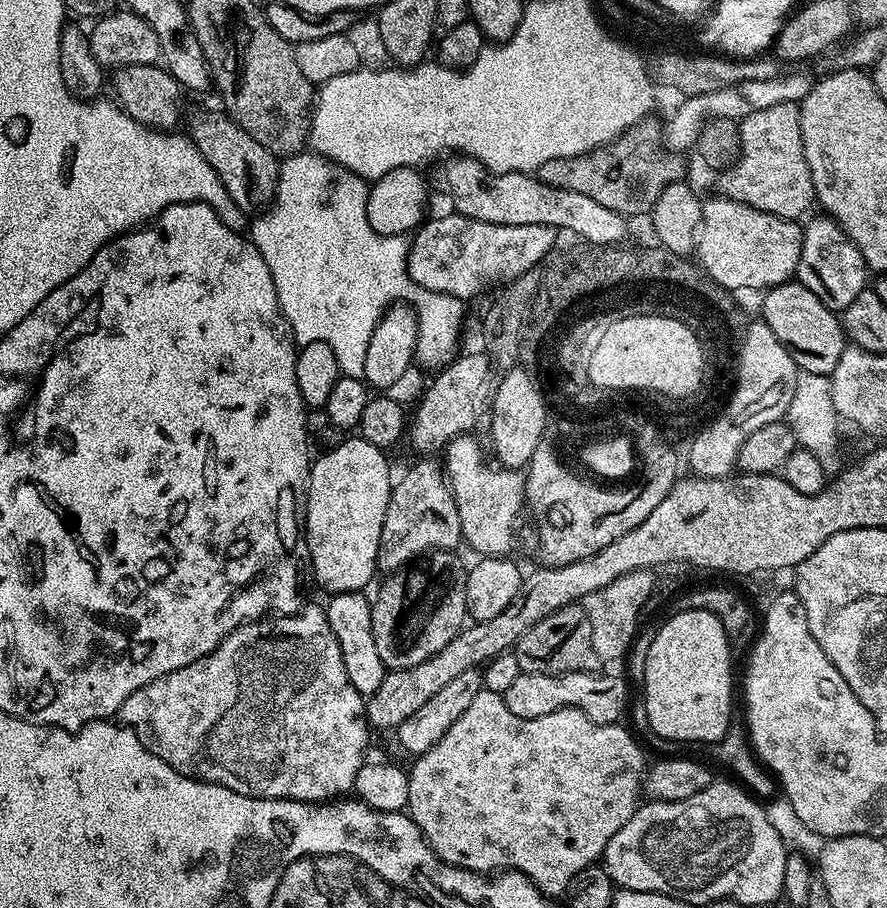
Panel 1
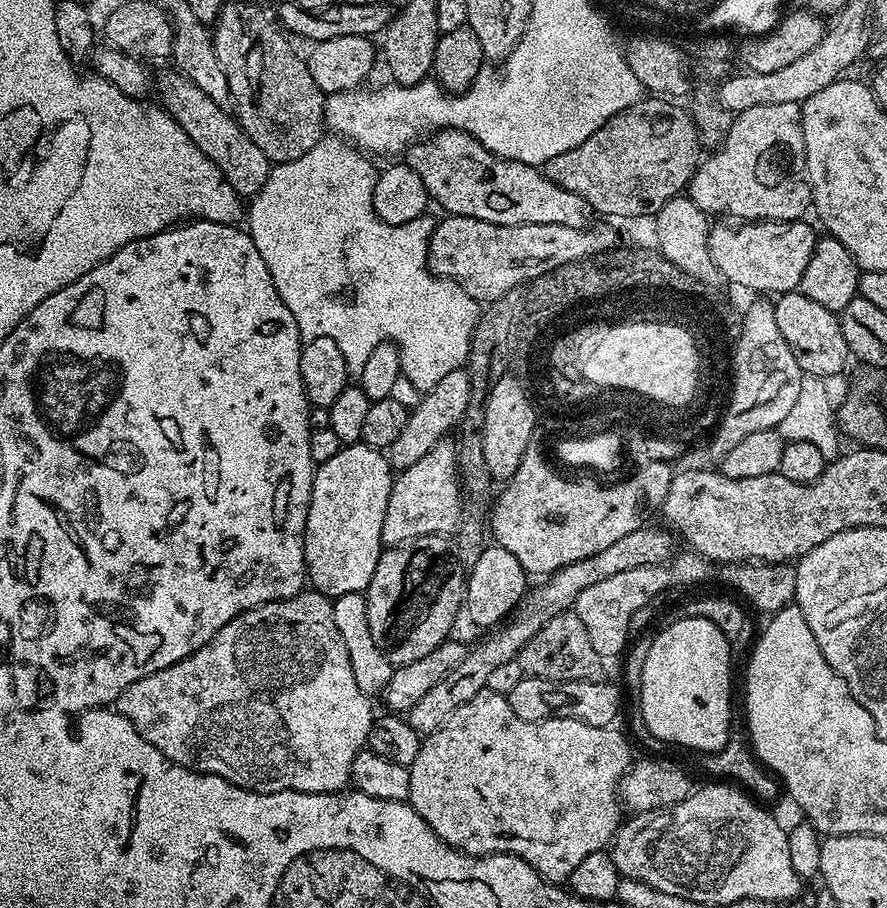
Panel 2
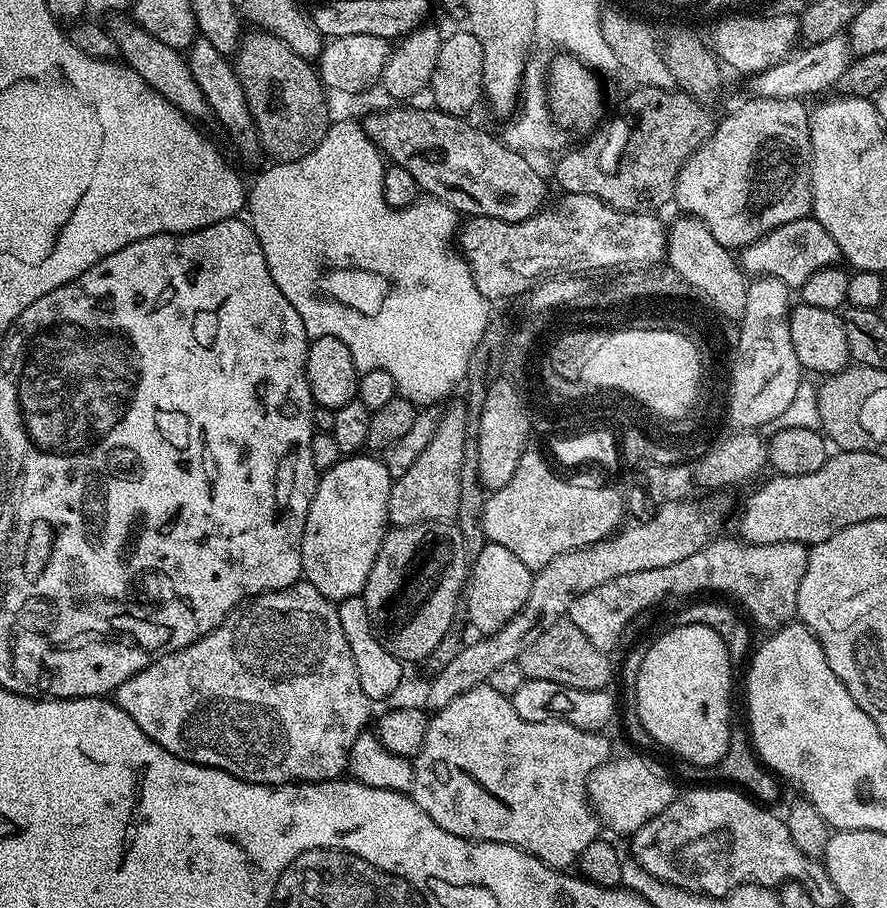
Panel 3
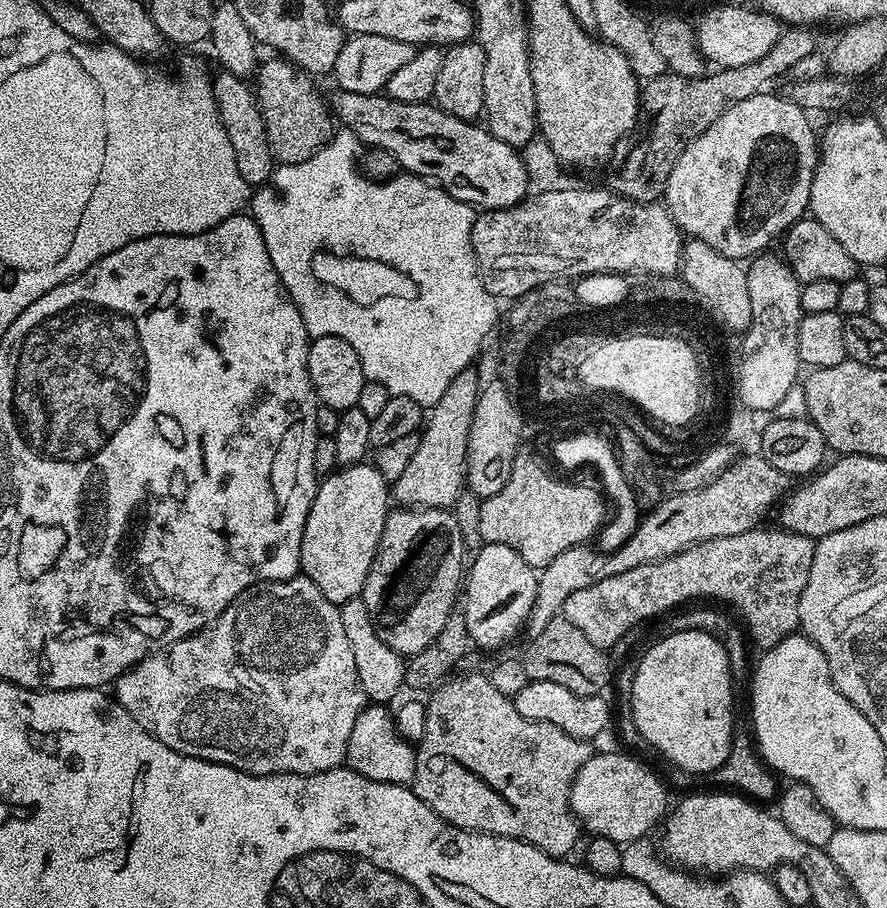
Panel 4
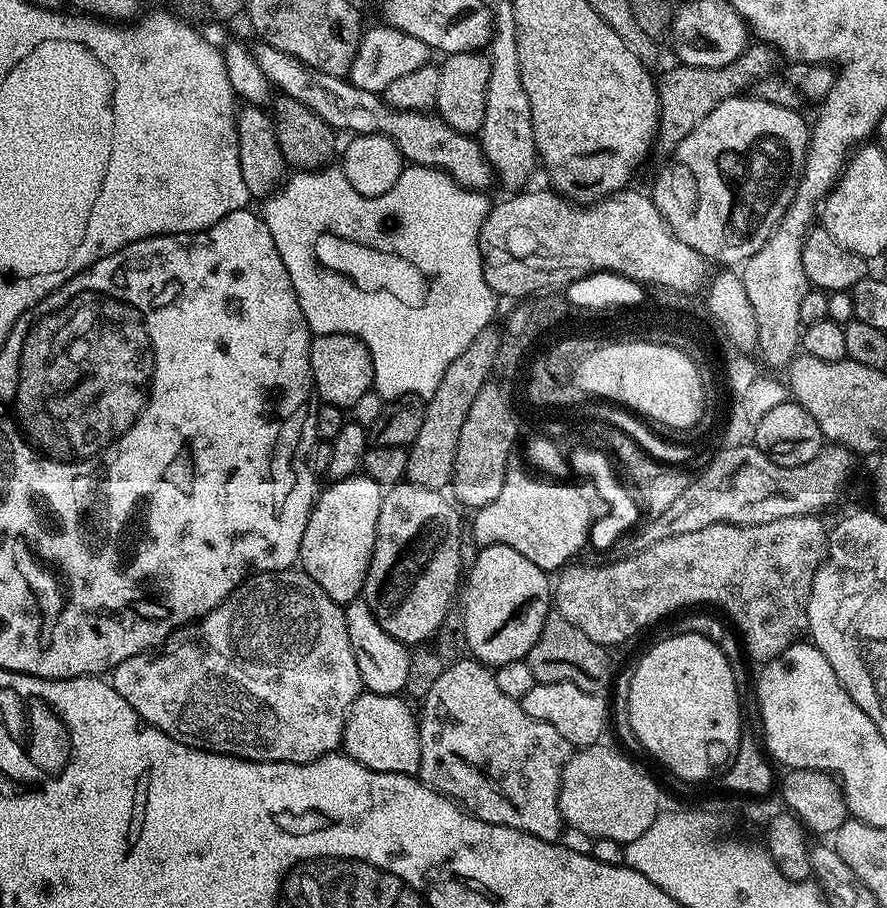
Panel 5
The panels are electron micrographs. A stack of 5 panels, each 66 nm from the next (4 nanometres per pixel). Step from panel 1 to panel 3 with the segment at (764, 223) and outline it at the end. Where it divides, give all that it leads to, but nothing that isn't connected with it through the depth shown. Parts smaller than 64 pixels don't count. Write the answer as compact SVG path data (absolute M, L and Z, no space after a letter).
M811 215L786 222L786 226L778 226L778 230L770 230L770 234L758 238L753 244L747 244L738 252L738 263L749 277L773 276L790 290L799 290L810 274L839 265L841 260L838 242L834 242L826 226L822 226Z

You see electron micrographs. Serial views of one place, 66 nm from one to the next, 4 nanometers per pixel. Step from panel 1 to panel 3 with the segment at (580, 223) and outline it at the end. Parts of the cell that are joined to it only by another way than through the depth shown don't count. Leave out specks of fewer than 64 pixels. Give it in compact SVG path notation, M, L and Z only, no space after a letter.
M392 106L389 112L372 112L363 117L365 134L375 142L377 148L393 165L409 171L413 175L417 189L421 193L446 202L457 214L465 217L485 216L506 222L522 222L545 207L544 195L548 188L540 177L540 172L531 164L525 153L517 152L504 143L499 135L491 136L484 128L475 128L471 119L451 116L435 107L408 108L412 106Z

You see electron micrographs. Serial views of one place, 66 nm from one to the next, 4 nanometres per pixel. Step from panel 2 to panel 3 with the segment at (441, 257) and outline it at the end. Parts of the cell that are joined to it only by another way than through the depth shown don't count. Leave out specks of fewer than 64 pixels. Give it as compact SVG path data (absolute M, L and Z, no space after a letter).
M574 192L563 197L557 208L551 206L536 212L522 222L506 222L498 218L473 216L463 221L458 232L458 251L468 263L478 290L490 302L495 301L496 287L504 284L508 276L524 276L535 281L543 272L559 274L588 274L591 268L616 268L629 266L655 266L665 259L668 250L668 230L659 215L650 212L623 212L614 210L606 202L585 192Z

